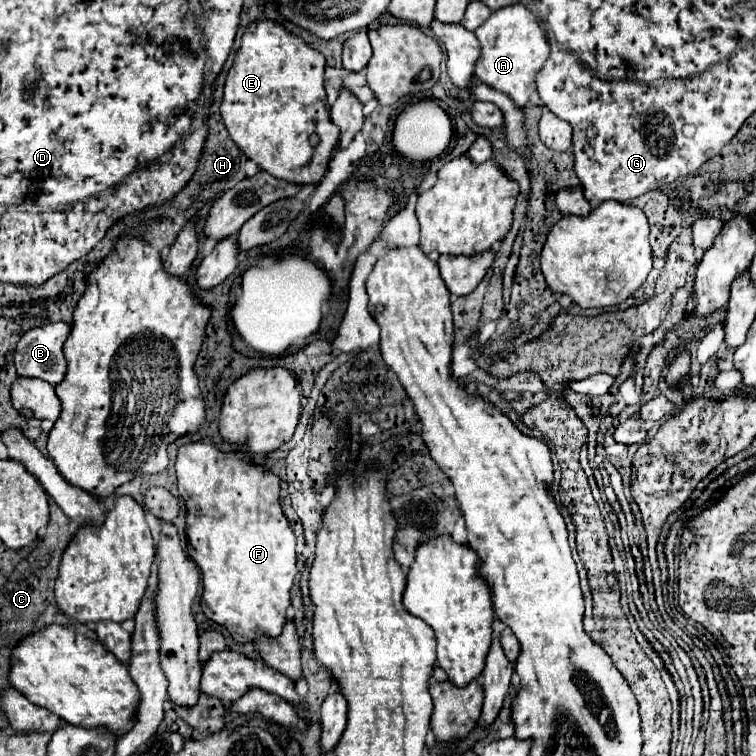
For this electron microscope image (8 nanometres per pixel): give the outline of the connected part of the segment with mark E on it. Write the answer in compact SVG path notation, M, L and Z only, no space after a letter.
M263 16L247 26L241 38L241 48L227 72L221 118L233 142L247 154L247 158L255 160L261 170L297 184L311 184L323 176L329 156L333 156L333 144L337 144L337 126L329 118L323 70L325 56L305 44L301 36L287 32L283 24Z

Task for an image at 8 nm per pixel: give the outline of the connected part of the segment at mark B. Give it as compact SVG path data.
M49 322L27 330L15 350L15 368L19 376L41 378L49 384L59 384L65 376L63 342L71 326L65 322Z

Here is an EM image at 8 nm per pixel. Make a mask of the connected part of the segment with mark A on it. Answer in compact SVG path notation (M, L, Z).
M513 4L493 12L493 16L477 28L475 36L481 44L481 56L475 64L475 78L507 94L519 108L523 108L535 92L537 72L549 58L549 42L539 18L523 4Z

